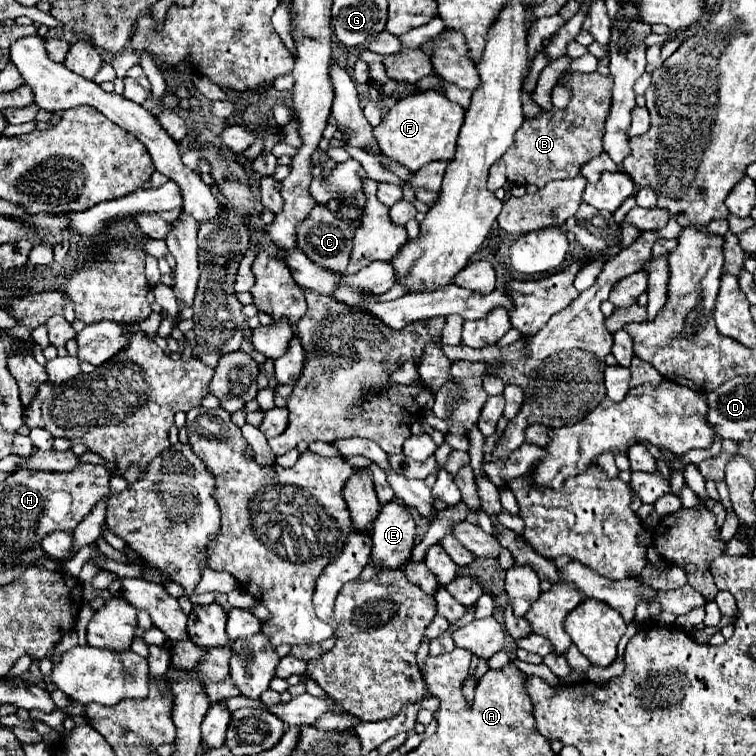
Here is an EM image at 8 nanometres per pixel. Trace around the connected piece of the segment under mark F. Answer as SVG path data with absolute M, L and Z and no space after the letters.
M422 91L416 95L402 97L382 119L378 127L374 127L376 139L380 141L380 149L384 155L392 157L400 165L410 171L418 171L420 167L444 159L450 161L456 153L458 133L464 121L464 109L452 103L444 93L438 91Z

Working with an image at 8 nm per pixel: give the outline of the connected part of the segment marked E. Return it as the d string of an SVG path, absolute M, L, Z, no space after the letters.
M392 499L390 503L386 503L382 507L380 515L372 523L372 555L370 555L370 561L374 565L378 565L380 571L402 569L402 565L406 565L410 559L410 553L414 547L414 537L416 537L416 529L414 529L412 515L402 507L400 499Z

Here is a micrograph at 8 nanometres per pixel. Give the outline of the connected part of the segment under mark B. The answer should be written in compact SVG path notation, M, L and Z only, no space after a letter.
M574 73L568 79L568 87L572 89L572 103L566 109L540 111L516 131L514 143L502 157L510 183L544 187L552 179L572 179L584 163L602 153L604 119L608 117L612 101L612 77Z

